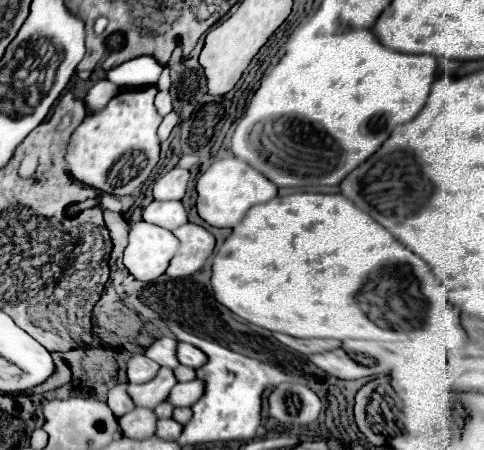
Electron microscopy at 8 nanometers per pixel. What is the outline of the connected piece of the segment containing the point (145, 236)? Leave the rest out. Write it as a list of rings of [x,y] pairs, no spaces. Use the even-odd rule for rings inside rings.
[[[136,222],[130,226],[122,262],[136,280],[154,282],[166,272],[178,246],[180,242],[172,232],[148,222]]]

